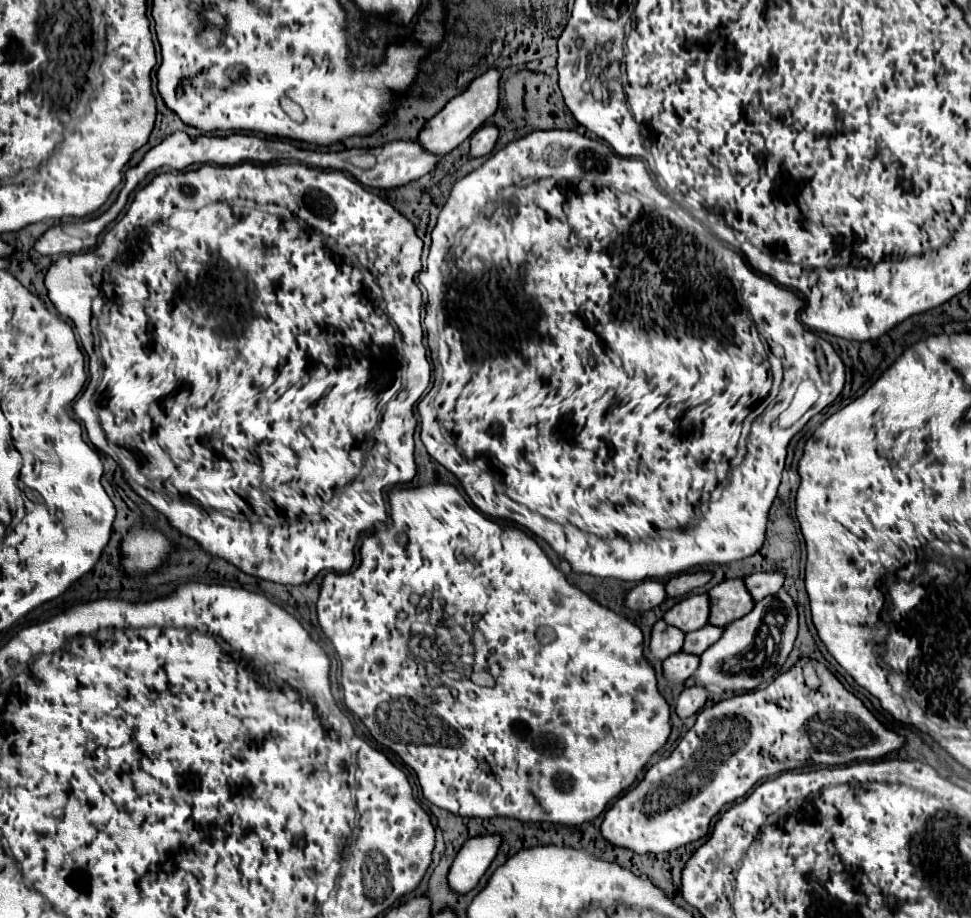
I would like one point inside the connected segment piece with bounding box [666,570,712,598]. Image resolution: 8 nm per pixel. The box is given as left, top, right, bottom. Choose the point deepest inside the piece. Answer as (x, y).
(680, 585)

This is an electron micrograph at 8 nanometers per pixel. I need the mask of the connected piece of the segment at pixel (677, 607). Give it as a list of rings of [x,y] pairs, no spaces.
[[[698,594],[698,596],[688,596],[680,602],[676,602],[666,614],[664,620],[682,632],[692,632],[708,624],[708,614],[710,614],[710,602],[708,594]]]

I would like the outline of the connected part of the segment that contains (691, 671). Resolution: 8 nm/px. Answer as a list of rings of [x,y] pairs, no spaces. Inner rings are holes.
[[[676,652],[662,662],[662,670],[670,682],[684,682],[696,674],[698,664],[700,664],[700,656]]]

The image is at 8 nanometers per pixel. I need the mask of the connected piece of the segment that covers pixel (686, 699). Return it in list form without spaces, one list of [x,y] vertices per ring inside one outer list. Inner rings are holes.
[[[700,684],[686,686],[676,702],[676,714],[680,718],[688,718],[688,716],[696,714],[706,704],[706,698],[708,698],[708,690],[704,686],[700,686]]]

